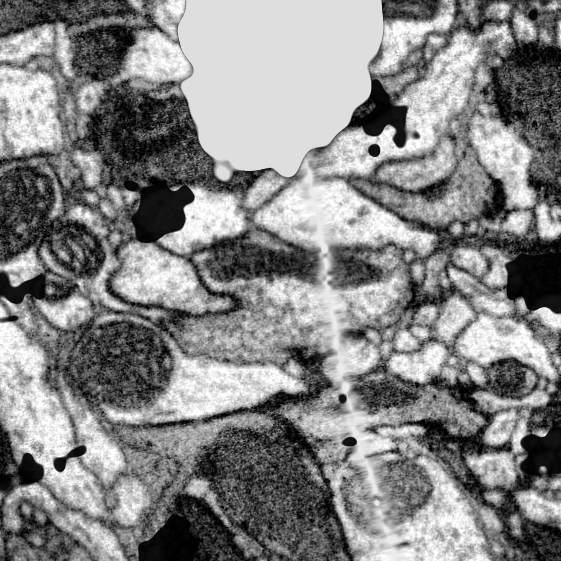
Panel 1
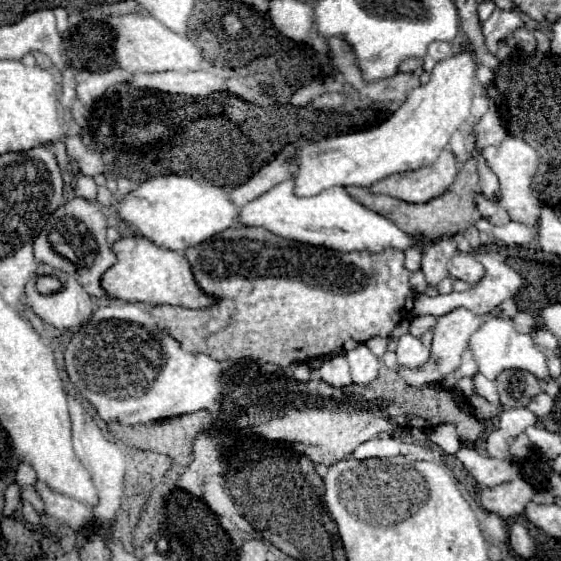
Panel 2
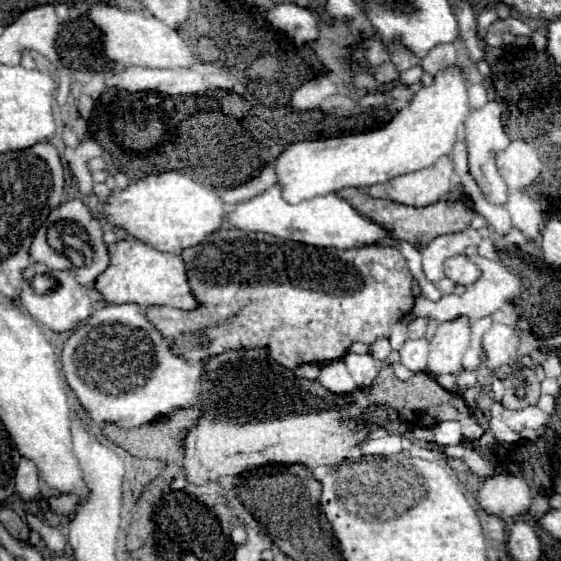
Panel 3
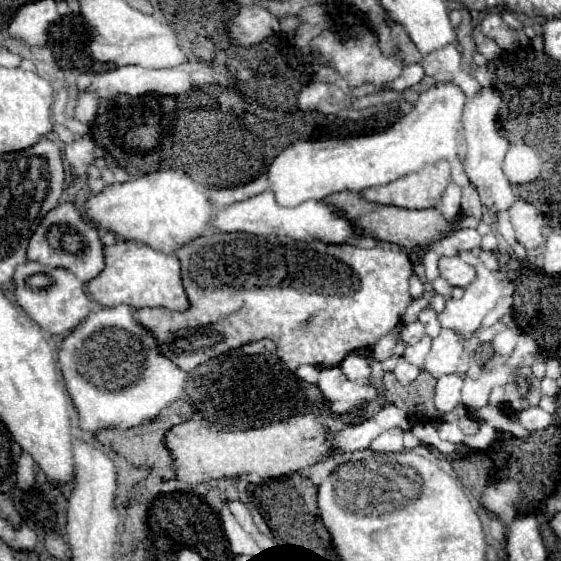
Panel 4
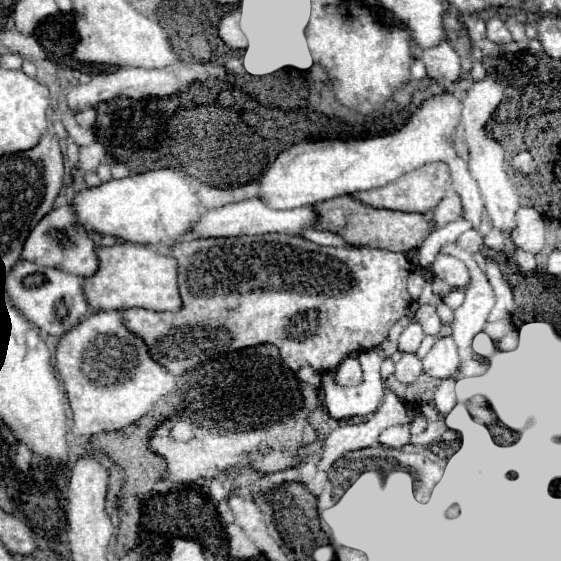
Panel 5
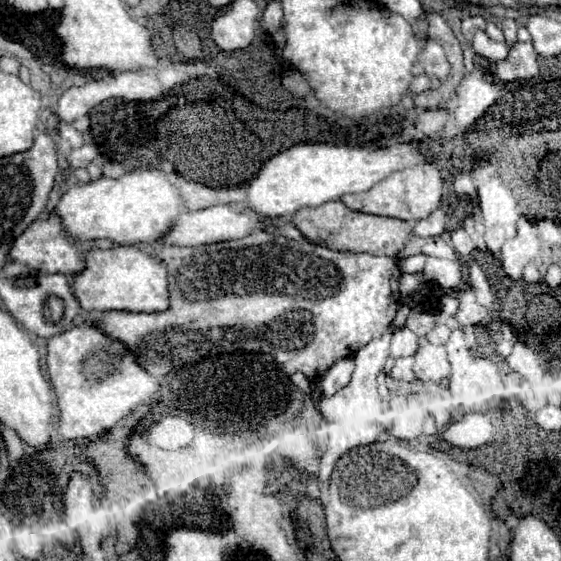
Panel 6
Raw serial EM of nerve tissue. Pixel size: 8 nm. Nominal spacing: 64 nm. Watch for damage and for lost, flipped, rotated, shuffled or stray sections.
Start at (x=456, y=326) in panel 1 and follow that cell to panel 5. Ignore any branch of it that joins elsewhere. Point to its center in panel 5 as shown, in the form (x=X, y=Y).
(x=443, y=362)

